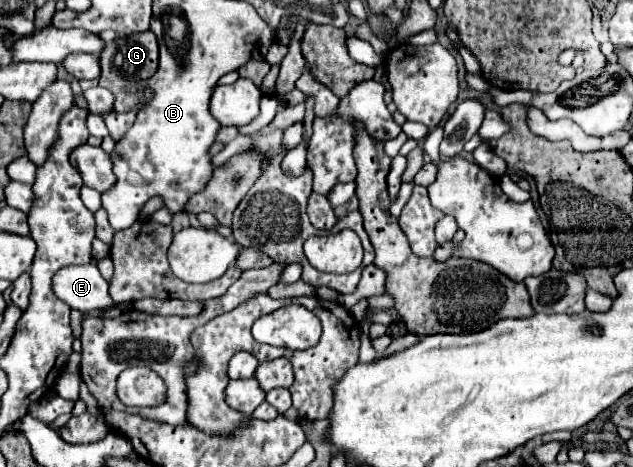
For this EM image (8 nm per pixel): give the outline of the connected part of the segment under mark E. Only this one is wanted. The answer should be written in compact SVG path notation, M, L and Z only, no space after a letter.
M91 263L57 271L53 277L53 291L71 309L81 313L107 311L109 307L117 307L109 295L109 283Z

